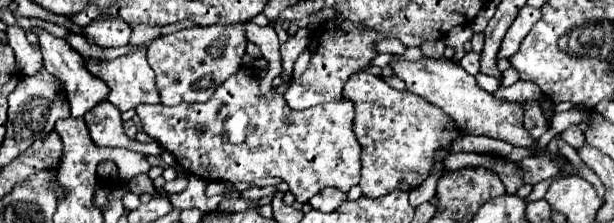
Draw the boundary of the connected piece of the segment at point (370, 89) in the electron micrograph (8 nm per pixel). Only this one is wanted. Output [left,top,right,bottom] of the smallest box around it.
[343,73,459,197]

